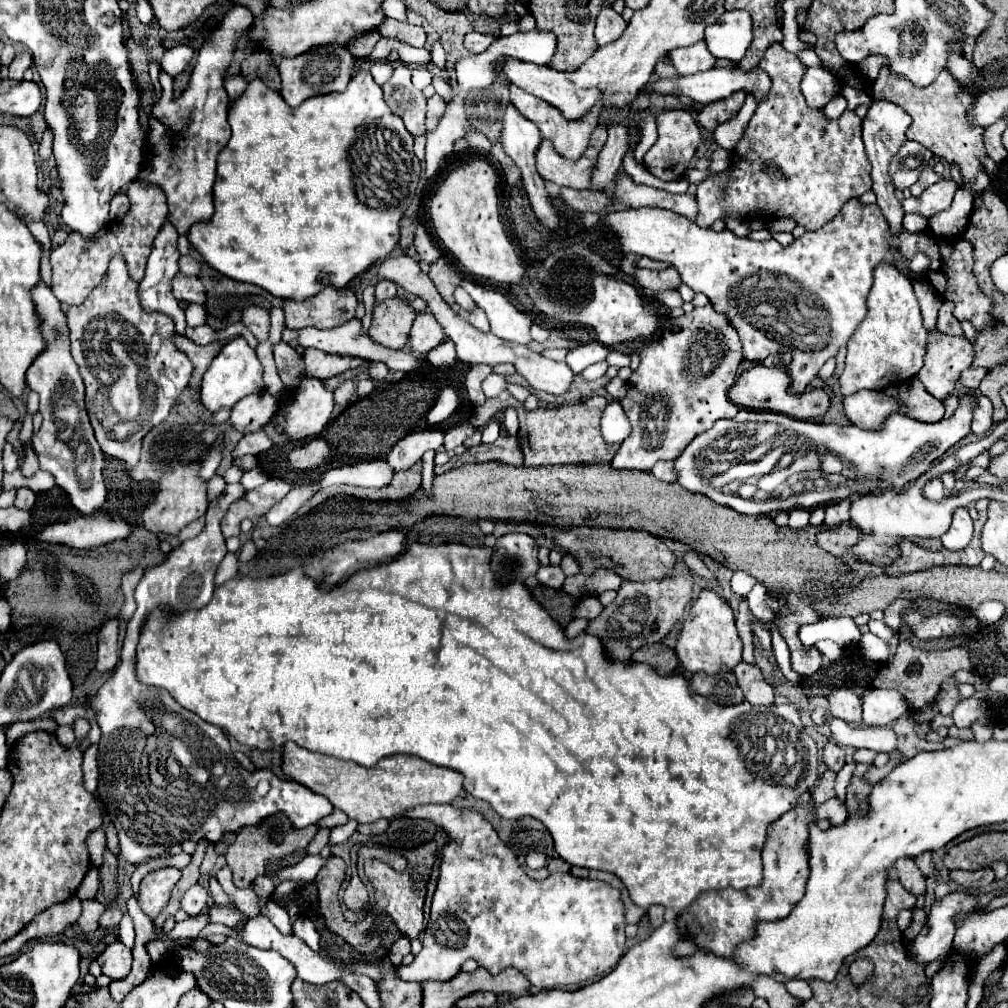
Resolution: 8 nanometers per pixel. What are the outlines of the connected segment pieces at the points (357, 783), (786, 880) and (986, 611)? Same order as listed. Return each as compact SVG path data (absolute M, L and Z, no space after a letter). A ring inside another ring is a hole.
M295 742L285 744L283 772L309 790L325 796L335 808L361 824L371 824L381 818L393 820L421 804L451 804L463 790L463 774L415 756L395 754L391 758L383 758L373 768L363 768L327 754L309 752L307 748L299 748Z
M793 808L767 828L767 842L763 848L763 882L755 888L735 890L709 890L703 892L679 918L677 928L683 940L691 940L697 948L709 950L717 956L731 958L739 944L757 936L757 924L761 920L781 920L791 914L795 904L805 896L809 880L807 864L807 824L815 820L813 810ZM763 912L769 912L767 916Z
M987 601L975 610L975 616L983 622L997 622L1005 614L1005 606L999 601Z

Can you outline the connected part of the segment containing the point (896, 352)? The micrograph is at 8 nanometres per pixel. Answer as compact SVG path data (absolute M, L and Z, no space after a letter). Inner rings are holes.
M891 262L879 264L875 268L873 288L867 296L867 316L857 326L847 344L847 358L843 374L839 378L839 392L843 396L849 396L863 388L883 390L917 376L917 372L923 368L925 342L927 330L923 326L923 316L913 294L911 280L901 274Z

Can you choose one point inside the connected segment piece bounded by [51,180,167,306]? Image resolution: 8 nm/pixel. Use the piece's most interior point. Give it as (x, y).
(78, 266)

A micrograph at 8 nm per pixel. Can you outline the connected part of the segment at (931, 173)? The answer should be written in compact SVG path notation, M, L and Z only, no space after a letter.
M927 166L927 168L921 172L919 180L917 180L909 190L911 190L913 196L919 196L927 186L931 186L931 184L935 184L935 182L939 182L939 180L941 180L941 176L933 170L933 166Z

